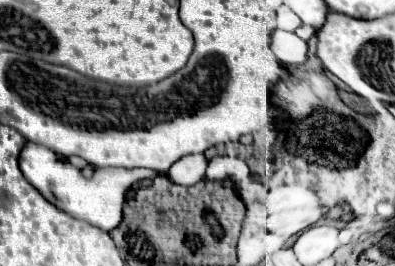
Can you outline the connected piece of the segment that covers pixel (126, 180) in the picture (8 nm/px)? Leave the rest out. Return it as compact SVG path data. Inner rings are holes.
M27 144L21 150L19 156L19 168L27 182L35 186L41 196L45 196L47 202L51 202L55 208L71 214L73 218L85 220L97 228L113 230L121 222L121 206L125 202L125 192L135 182L143 178L153 178L155 172L147 168L111 168L111 166L99 166L95 168L91 178L85 178L79 168L75 168L71 162L61 160L53 150L41 146L41 144Z

